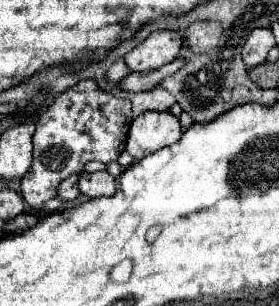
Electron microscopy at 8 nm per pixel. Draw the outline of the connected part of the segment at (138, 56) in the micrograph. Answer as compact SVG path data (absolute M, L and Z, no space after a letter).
M156 31L146 41L126 53L124 63L130 71L150 71L174 61L180 53L182 37L176 31Z

